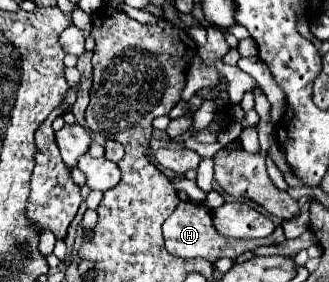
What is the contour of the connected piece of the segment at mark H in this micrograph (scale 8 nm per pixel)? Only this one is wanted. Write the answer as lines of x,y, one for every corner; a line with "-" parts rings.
184,200
178,204
178,210
164,222
164,240
166,240
166,250
172,254
172,256
178,256
178,258
204,258
208,262
216,262
218,258
230,258
230,260
236,260
240,254
244,254
246,250
252,250
256,246
268,246
268,244
282,244
286,242
286,236
284,236
284,228
282,226
276,226
276,230
266,238
266,240
236,240
236,238
228,238
228,236
222,236
214,226
212,226
212,212
210,208
202,206
202,204
196,204
196,202
190,202
190,200

